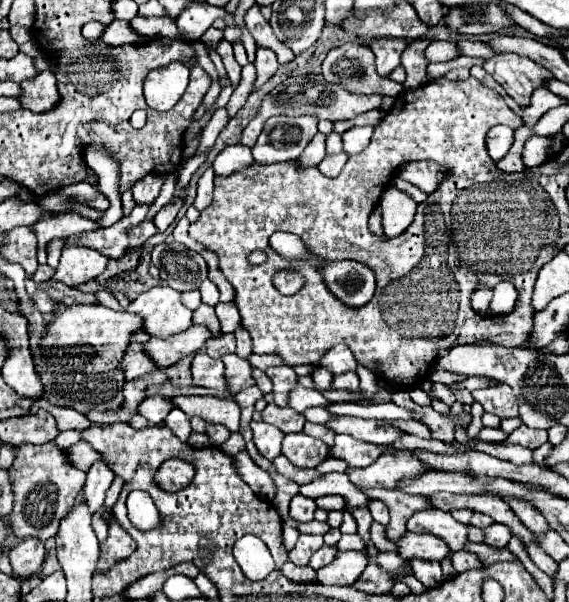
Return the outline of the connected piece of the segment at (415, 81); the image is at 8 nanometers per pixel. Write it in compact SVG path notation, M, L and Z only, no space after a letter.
M420 38L420 40L412 40L408 44L408 48L404 50L402 54L402 66L406 70L406 80L404 80L404 88L406 90L414 90L414 88L420 88L428 82L426 78L426 60L422 56L424 48L430 44L428 38Z

